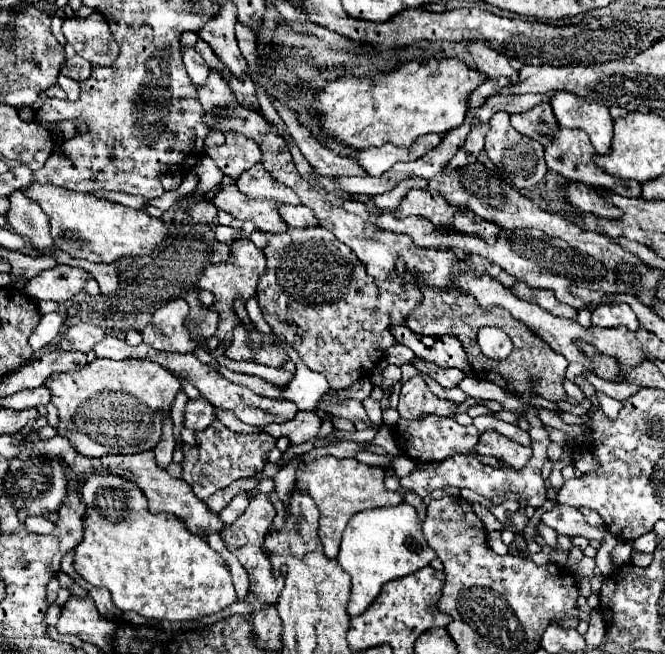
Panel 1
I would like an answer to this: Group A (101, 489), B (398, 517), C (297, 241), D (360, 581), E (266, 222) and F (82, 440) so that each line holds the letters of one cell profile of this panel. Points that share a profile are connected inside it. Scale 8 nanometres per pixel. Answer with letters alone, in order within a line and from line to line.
A
B D
C
E
F

